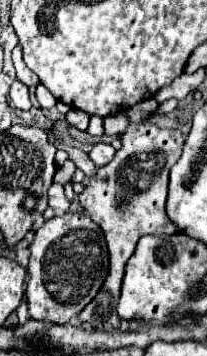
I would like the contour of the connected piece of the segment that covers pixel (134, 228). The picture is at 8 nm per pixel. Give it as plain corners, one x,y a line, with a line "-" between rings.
154,98
144,100
128,110
132,124
128,132
122,134
122,148
116,152
114,160
90,178
90,184
78,196
84,212
102,228
110,254
108,276
96,294
96,298
78,314
80,322
90,324
96,330
118,330
122,328
122,318
116,312
120,300
120,288
124,278
124,266
132,256
140,236
144,234
174,234
176,224
166,214
168,198
168,172
182,156
184,134
180,130
164,130
147,122
151,111
158,108

